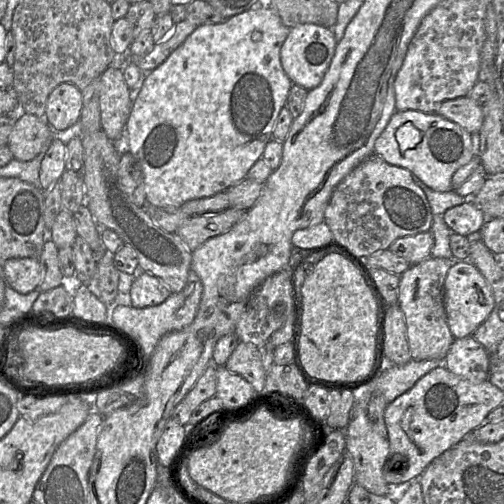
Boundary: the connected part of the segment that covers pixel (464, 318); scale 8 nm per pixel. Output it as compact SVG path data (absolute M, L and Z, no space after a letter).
M454 260L444 282L444 305L449 329L455 339L473 335L494 307L494 296L488 281L476 266L468 261Z

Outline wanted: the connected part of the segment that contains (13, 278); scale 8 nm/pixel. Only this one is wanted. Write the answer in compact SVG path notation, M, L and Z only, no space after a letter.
M12 258L3 264L6 283L20 294L37 289L42 280L42 269L36 258Z

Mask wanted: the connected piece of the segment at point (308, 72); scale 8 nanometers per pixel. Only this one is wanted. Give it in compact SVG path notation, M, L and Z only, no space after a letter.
M305 23L290 28L289 34L280 49L281 65L292 84L306 90L316 88L332 61L336 49L332 30L320 25Z

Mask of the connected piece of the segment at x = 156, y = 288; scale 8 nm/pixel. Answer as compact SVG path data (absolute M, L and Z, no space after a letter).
M139 271L132 283L130 295L134 308L146 308L163 303L171 291L158 278L150 273Z

